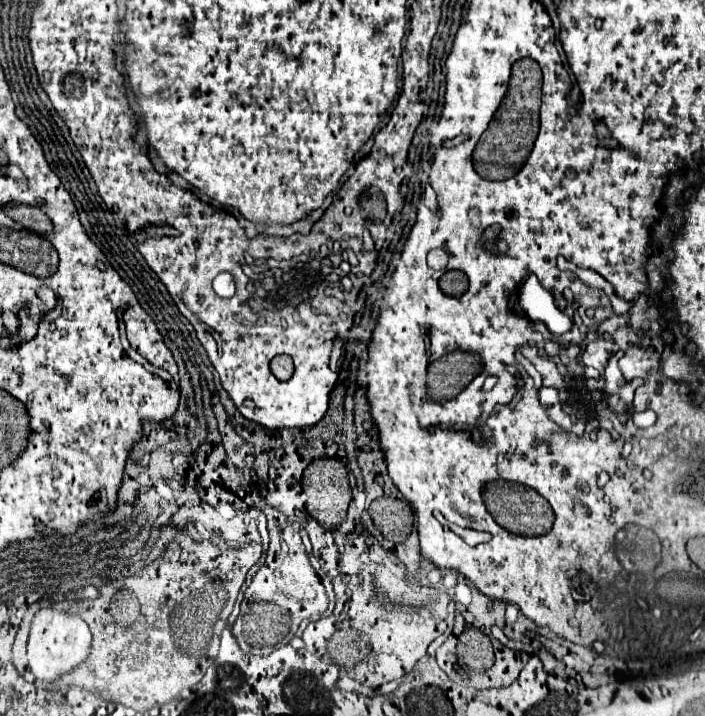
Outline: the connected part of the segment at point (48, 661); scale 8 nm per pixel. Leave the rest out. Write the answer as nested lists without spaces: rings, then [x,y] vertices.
[[[40,610],[34,616],[28,638],[28,664],[38,680],[56,682],[62,676],[70,674],[76,666],[86,662],[86,658],[90,656],[90,648],[92,648],[92,632],[80,616],[58,610]]]

